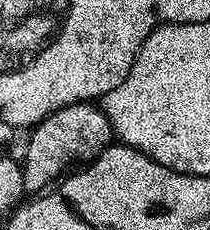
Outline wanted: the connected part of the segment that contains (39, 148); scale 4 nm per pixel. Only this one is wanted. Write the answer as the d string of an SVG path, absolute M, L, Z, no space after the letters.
M76 102L51 112L51 116L32 127L30 134L33 135L25 146L25 158L21 162L23 184L29 192L41 192L52 187L70 169L69 162L84 163L98 158L115 142L113 125L104 109L93 102Z

